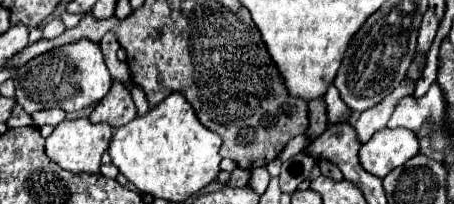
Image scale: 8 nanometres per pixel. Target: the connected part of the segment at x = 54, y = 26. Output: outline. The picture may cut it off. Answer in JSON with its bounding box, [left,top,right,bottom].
[43,16,65,38]

